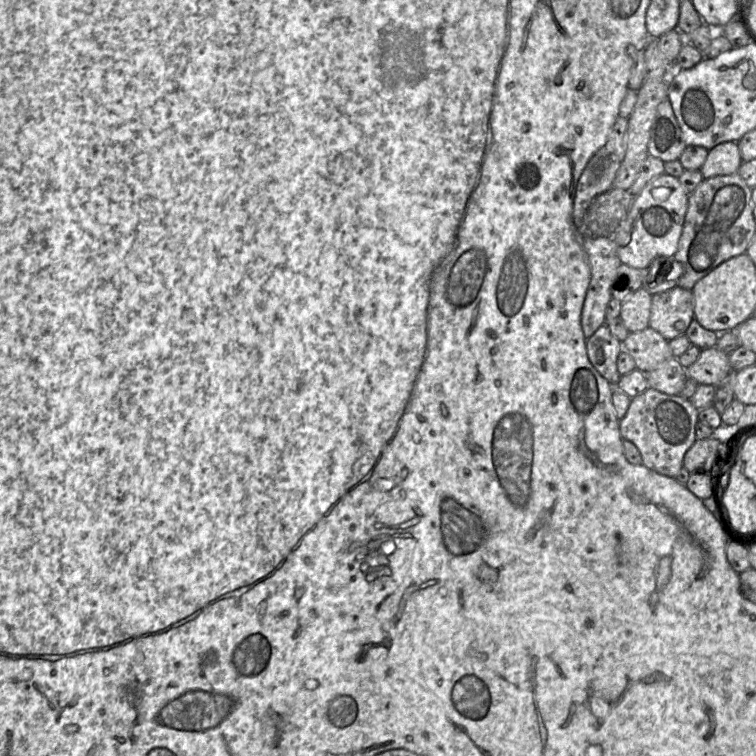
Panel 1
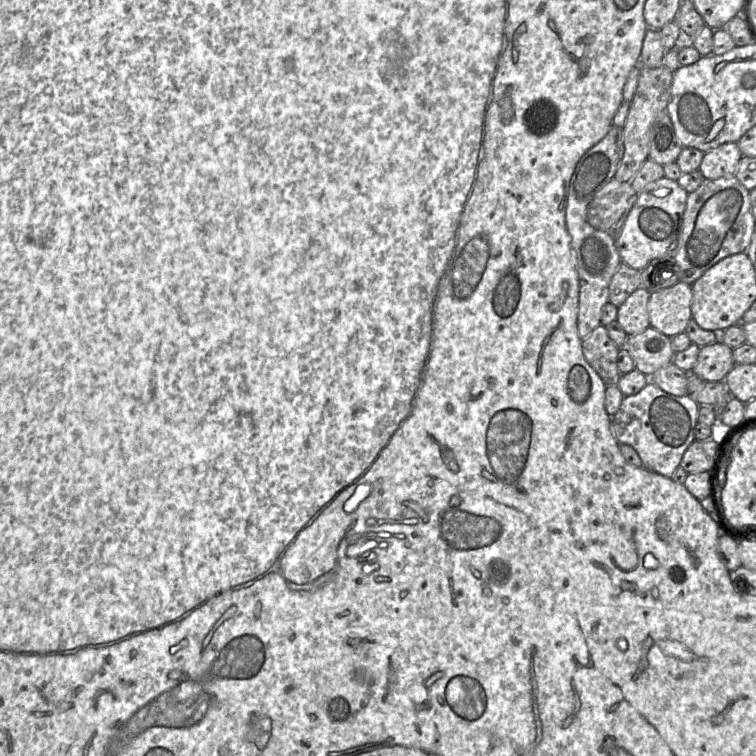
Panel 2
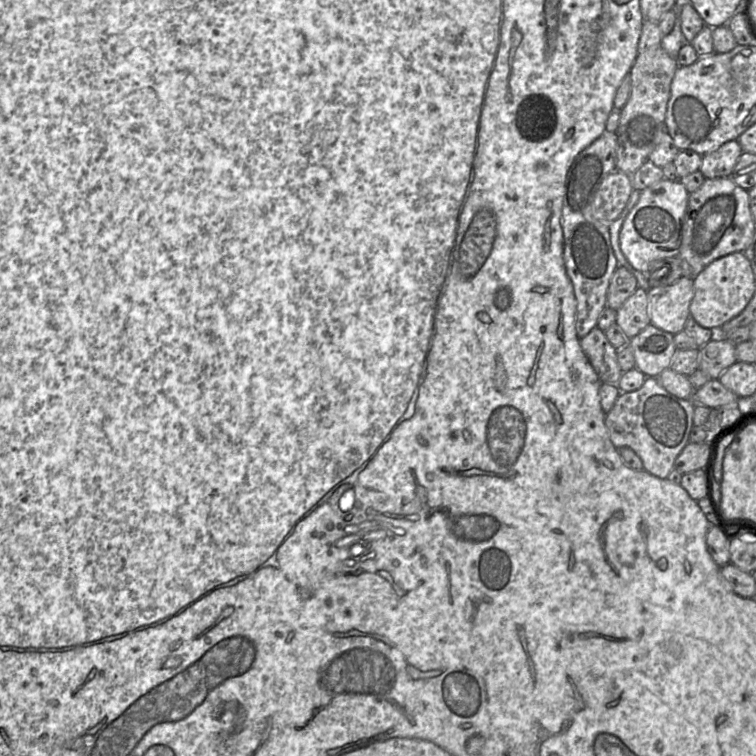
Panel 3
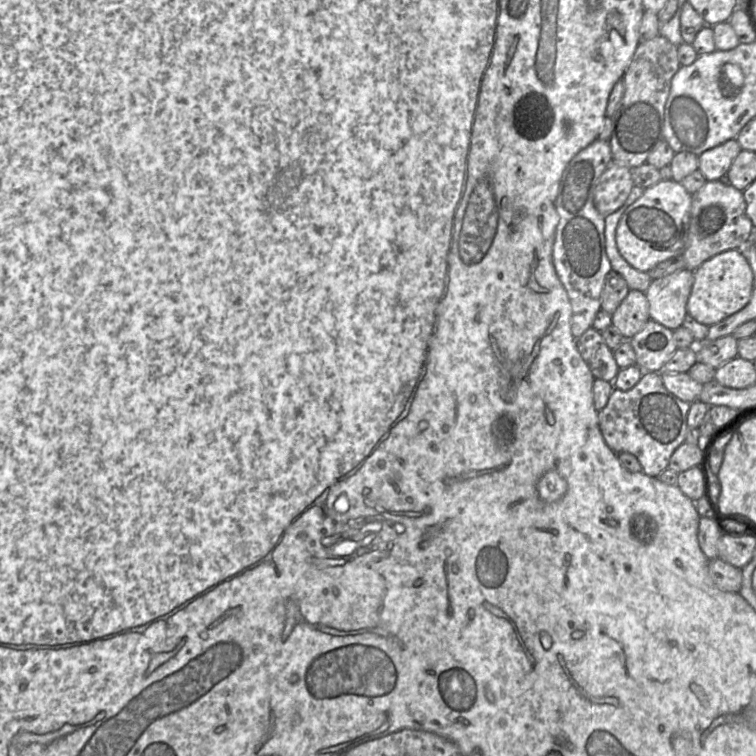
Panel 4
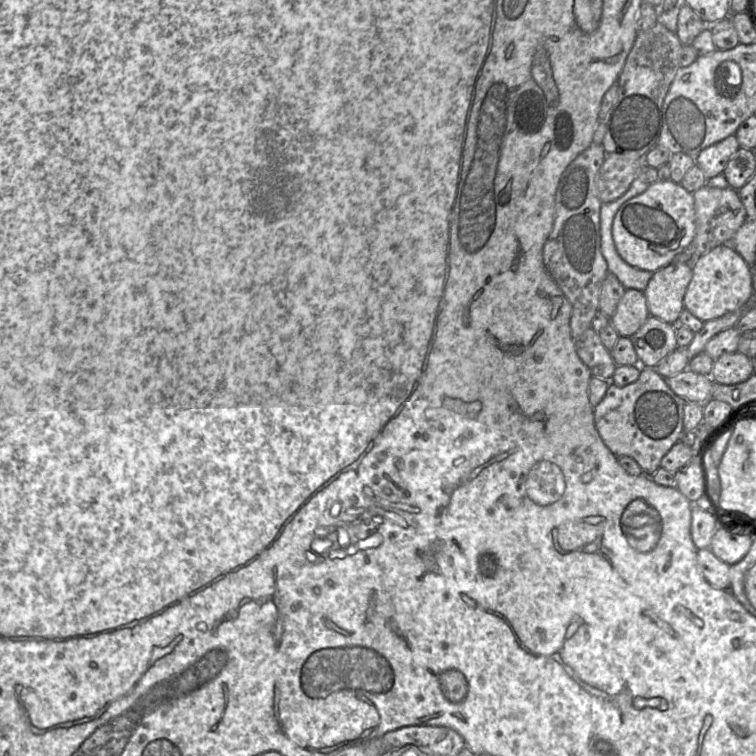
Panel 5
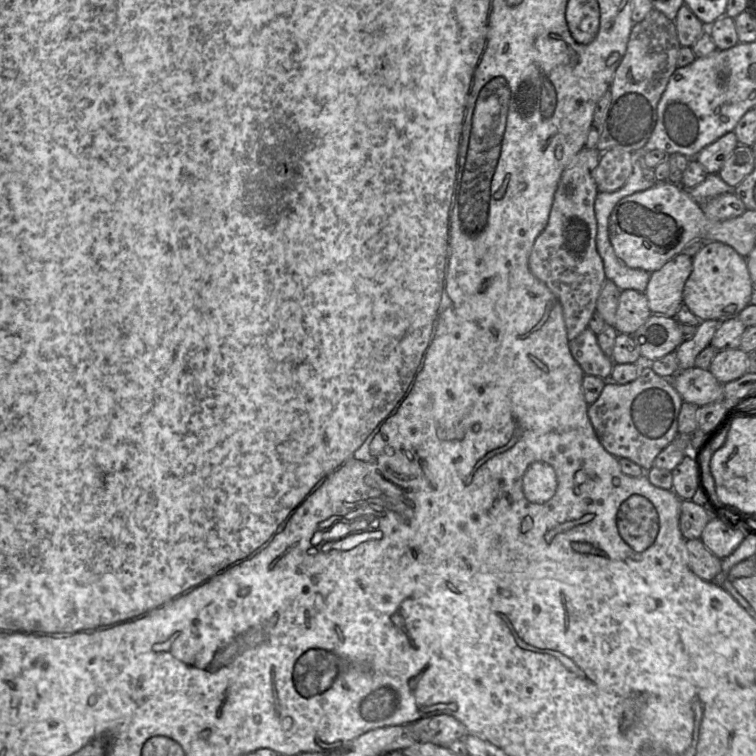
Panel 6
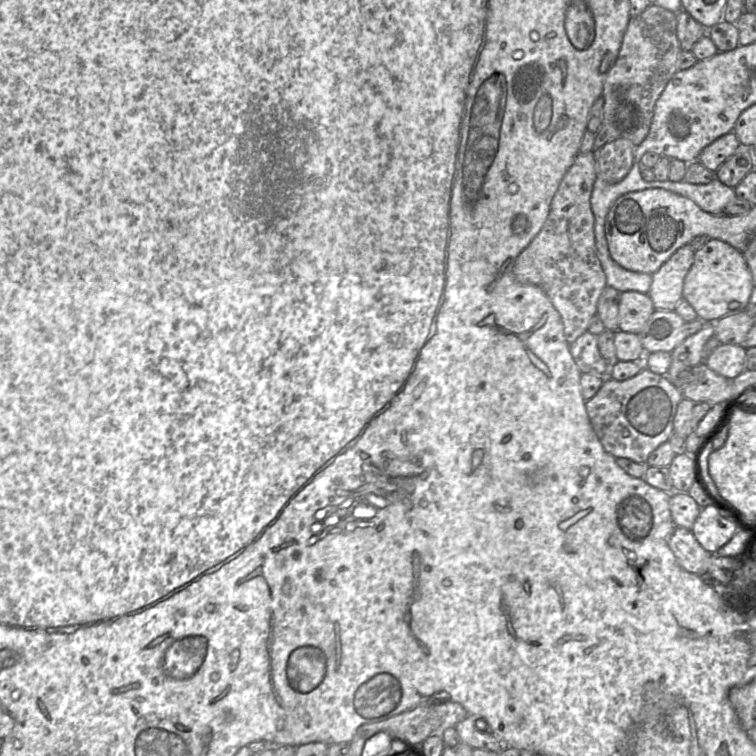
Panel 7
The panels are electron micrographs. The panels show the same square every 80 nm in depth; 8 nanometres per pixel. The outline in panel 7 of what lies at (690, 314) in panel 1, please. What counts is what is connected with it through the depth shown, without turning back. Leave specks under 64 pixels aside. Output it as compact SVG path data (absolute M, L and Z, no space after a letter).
M689 244L679 248L656 272L648 292L656 310L675 310L683 299L684 279L694 261Z

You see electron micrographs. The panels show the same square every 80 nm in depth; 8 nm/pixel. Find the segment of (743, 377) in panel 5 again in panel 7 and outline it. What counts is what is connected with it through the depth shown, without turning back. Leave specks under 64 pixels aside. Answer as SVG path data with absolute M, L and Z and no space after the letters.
M720 344L704 362L717 374L734 379L745 370L745 357L743 345Z

